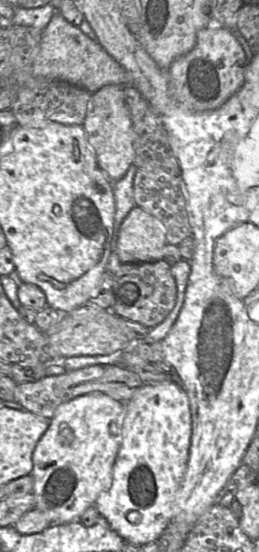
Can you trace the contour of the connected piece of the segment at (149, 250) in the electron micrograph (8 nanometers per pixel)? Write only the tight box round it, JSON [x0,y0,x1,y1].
[117,206,167,264]

